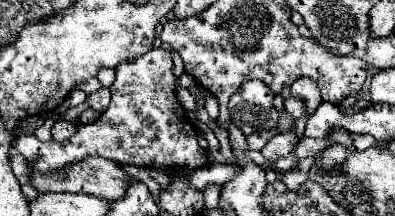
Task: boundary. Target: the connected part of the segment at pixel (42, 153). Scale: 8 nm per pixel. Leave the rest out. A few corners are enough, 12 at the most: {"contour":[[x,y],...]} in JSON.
{"contour":[[170,52],[116,66],[112,102],[64,142],[20,134],[36,172],[88,156],[188,176],[208,164]]}

